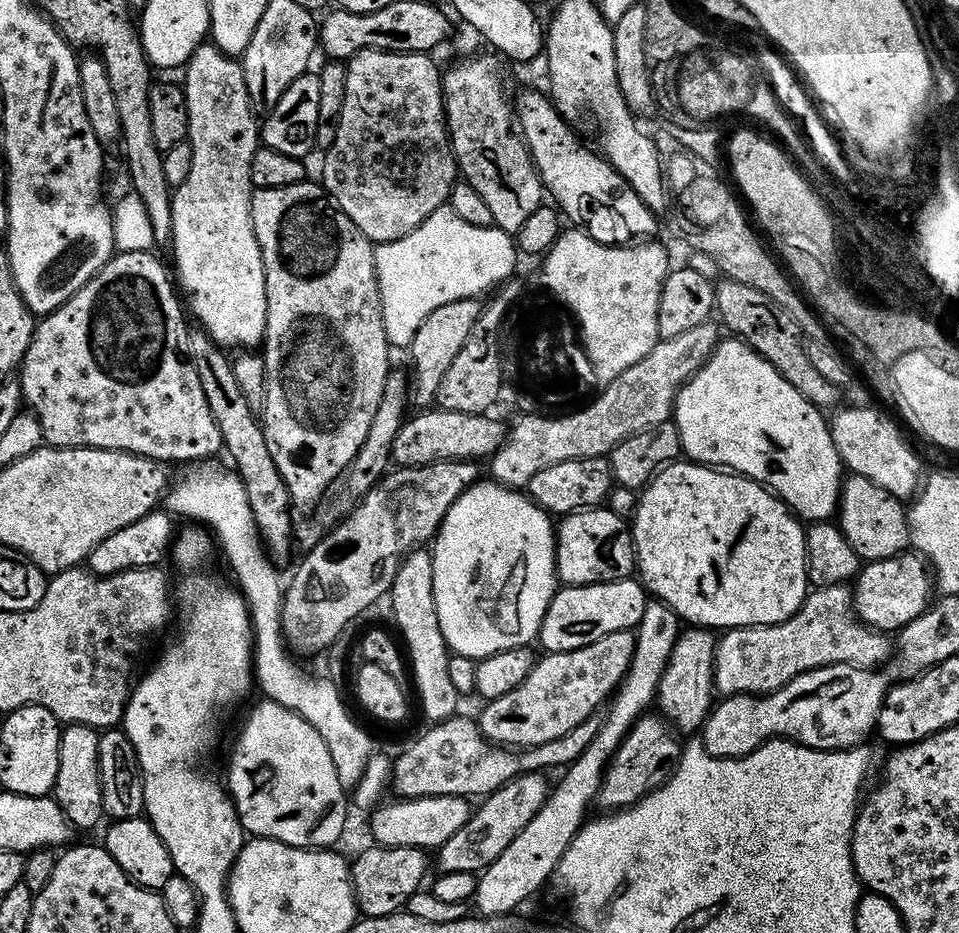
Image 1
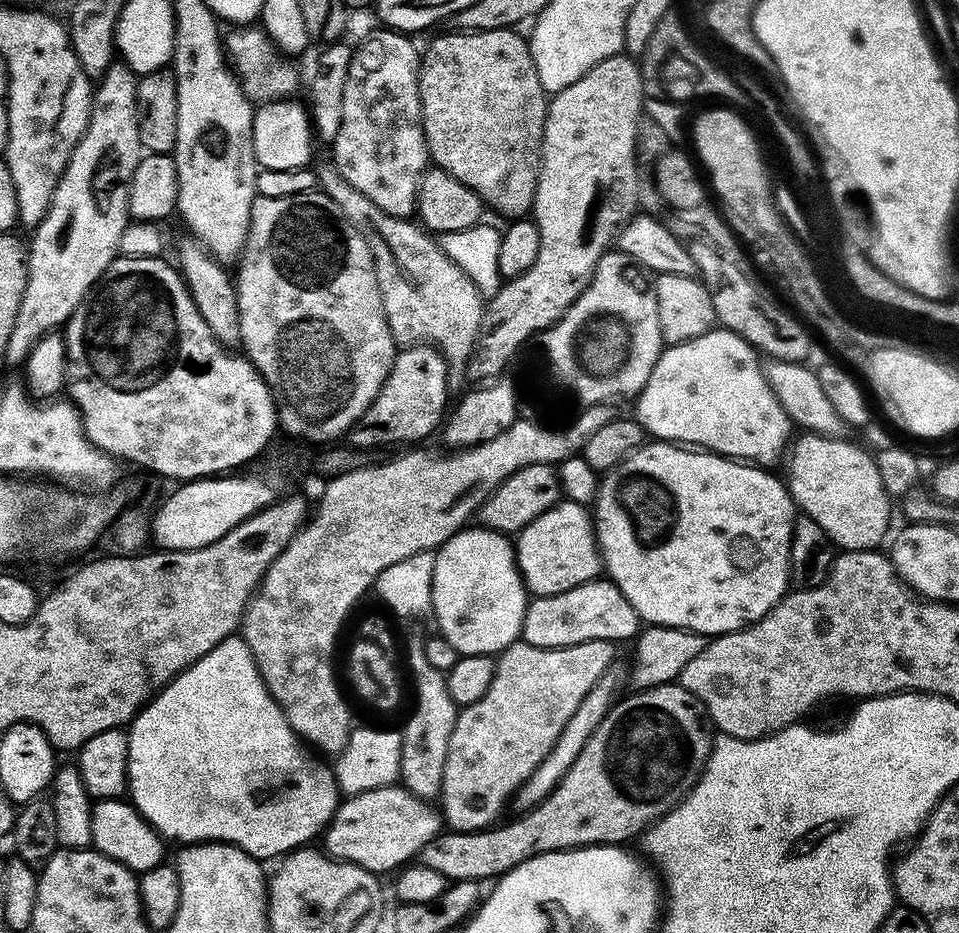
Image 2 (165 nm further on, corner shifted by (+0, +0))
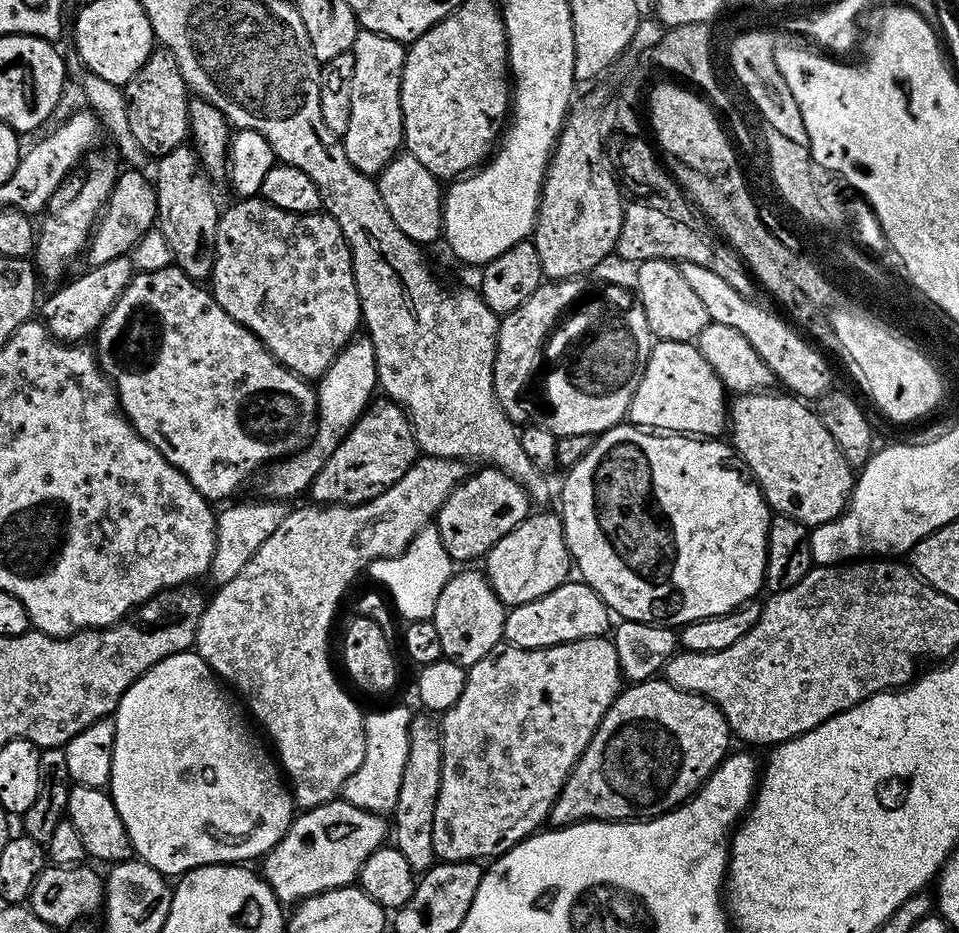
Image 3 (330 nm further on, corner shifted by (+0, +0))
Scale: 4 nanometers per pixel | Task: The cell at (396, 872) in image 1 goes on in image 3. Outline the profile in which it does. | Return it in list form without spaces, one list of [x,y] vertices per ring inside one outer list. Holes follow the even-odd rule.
[[[663,678],[633,683],[606,710],[594,738],[590,738],[579,762],[572,767],[552,807],[551,823],[566,828],[569,824],[583,824],[585,820],[627,822],[663,816],[696,795],[712,771],[729,755],[728,743],[733,740],[722,710],[705,696],[684,692]]]

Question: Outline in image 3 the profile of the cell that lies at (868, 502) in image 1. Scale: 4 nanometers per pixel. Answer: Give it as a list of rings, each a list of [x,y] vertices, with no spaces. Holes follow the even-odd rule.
[[[753,390],[740,394],[730,404],[731,447],[742,461],[743,467],[756,481],[764,500],[773,513],[789,516],[798,522],[807,524],[809,529],[816,528],[838,517],[848,507],[854,487],[854,469],[846,462],[842,450],[830,438],[830,430],[822,426],[819,415],[807,408],[803,399],[792,394],[775,396],[772,390]]]

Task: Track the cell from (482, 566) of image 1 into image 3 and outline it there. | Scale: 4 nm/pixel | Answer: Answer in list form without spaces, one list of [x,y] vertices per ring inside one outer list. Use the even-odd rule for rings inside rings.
[[[457,571],[442,586],[442,594],[438,594],[436,609],[432,615],[438,626],[438,635],[442,637],[442,650],[447,659],[467,670],[478,658],[487,654],[495,644],[501,643],[504,635],[504,617],[506,606],[494,594],[492,585],[483,571]]]

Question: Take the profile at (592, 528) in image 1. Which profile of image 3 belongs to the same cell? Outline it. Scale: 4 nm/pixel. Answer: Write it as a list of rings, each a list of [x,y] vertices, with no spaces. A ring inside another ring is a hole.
[[[548,510],[530,514],[506,538],[502,538],[488,551],[482,568],[492,585],[494,594],[505,604],[515,606],[534,602],[550,590],[562,586],[569,579],[568,571],[573,571],[572,555],[568,553],[568,543],[564,537],[564,521],[559,515],[552,516]]]

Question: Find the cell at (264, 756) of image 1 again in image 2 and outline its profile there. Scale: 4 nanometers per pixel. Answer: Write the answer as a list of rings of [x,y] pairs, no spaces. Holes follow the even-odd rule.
[[[233,634],[222,641],[210,654],[206,654],[198,662],[191,664],[185,672],[175,676],[172,681],[160,689],[136,715],[127,729],[128,734],[128,792],[131,803],[135,804],[143,816],[151,822],[152,827],[164,837],[165,841],[177,840],[177,845],[206,844],[219,842],[238,846],[246,854],[254,859],[267,862],[271,856],[283,857],[285,854],[303,848],[312,839],[319,837],[328,827],[333,814],[342,800],[342,793],[336,786],[336,773],[328,768],[320,760],[311,756],[313,753],[306,747],[305,741],[297,736],[290,726],[290,722],[284,716],[284,711],[279,708],[264,685],[264,679],[260,677],[260,671],[256,668],[254,658],[246,646],[246,642],[239,635]]]

